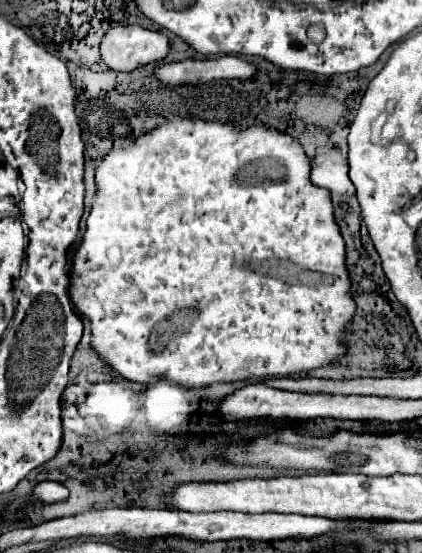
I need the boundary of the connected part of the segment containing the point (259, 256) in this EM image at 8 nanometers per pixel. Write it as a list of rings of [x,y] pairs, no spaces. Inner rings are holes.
[[[180,118],[170,124],[158,126],[138,136],[128,146],[118,146],[102,156],[96,168],[96,194],[92,212],[86,220],[86,232],[72,256],[68,296],[82,316],[92,324],[90,346],[104,364],[114,368],[122,378],[148,384],[156,380],[170,380],[184,388],[206,388],[218,382],[238,380],[262,380],[282,378],[330,366],[348,354],[344,344],[346,328],[354,320],[356,302],[350,294],[350,274],[346,270],[346,244],[340,234],[340,226],[334,218],[330,190],[314,186],[310,182],[310,160],[302,144],[272,126],[256,124],[246,130],[238,130],[232,124],[208,122],[202,118]],[[254,160],[282,160],[286,172],[246,172]]]

